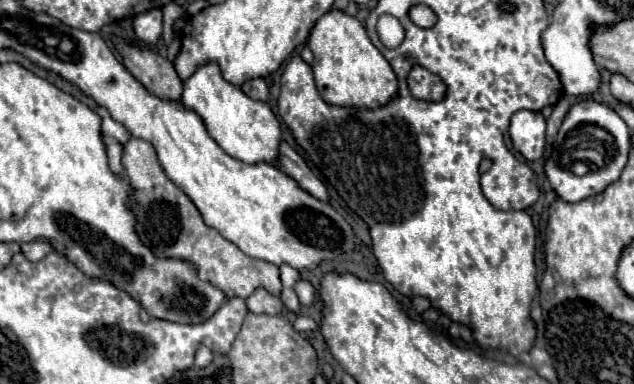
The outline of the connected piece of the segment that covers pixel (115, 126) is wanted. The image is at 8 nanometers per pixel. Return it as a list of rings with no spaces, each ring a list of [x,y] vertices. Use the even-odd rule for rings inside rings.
[[[96,106],[94,108],[96,110],[96,114],[102,118],[102,134],[110,134],[110,136],[114,136],[120,144],[124,144],[124,140],[128,140],[128,130],[122,126],[122,124],[118,124],[118,122],[114,122],[112,118],[110,118],[110,114],[102,108],[102,106]]]

